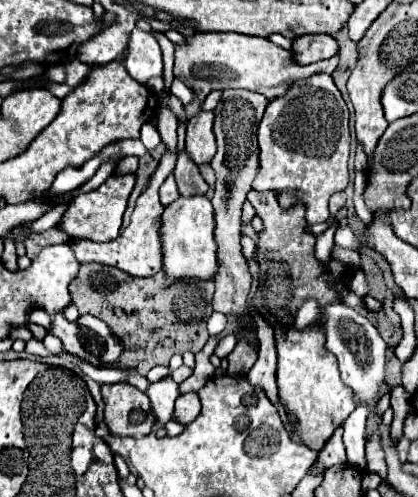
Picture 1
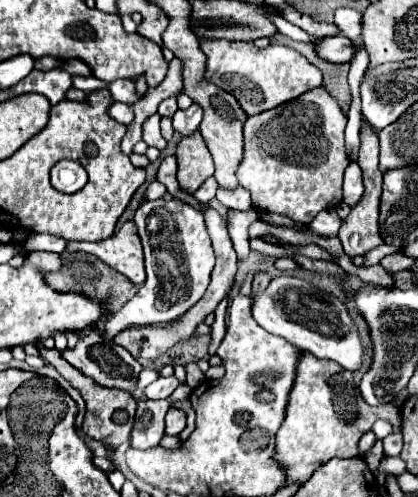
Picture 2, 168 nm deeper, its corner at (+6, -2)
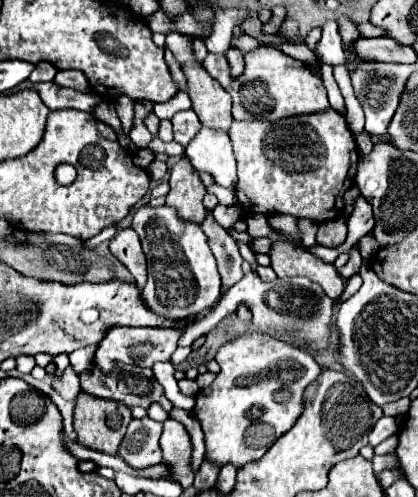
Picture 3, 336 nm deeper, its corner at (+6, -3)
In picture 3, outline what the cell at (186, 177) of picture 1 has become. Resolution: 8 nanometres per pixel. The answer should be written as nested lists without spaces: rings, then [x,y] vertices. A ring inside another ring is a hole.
[[[113,327],[109,335],[99,343],[99,349],[93,357],[93,361],[103,369],[109,371],[115,367],[115,363],[131,363],[141,367],[153,367],[157,361],[169,361],[173,351],[177,349],[179,337],[183,329],[173,327]]]

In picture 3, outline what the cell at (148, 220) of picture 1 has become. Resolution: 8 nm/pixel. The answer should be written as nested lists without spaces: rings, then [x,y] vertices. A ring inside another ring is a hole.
[[[121,229],[111,241],[109,241],[111,253],[129,269],[129,273],[135,277],[137,287],[145,287],[147,281],[147,265],[145,255],[141,251],[139,235],[133,229]]]

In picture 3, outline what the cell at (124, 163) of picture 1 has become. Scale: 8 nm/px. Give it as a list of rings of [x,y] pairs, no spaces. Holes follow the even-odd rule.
[[[140,149],[133,156],[134,165],[147,168],[155,159],[155,154],[149,149]]]

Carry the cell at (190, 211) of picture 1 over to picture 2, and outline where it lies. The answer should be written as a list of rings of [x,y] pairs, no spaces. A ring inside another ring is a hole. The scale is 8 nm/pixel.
[[[145,200],[135,212],[135,224],[139,228],[139,238],[145,250],[145,270],[147,280],[141,290],[117,312],[113,314],[101,330],[105,340],[111,340],[117,332],[131,326],[167,324],[185,314],[209,286],[209,276],[215,266],[215,254],[205,230],[205,220],[201,212],[183,204],[181,200]]]

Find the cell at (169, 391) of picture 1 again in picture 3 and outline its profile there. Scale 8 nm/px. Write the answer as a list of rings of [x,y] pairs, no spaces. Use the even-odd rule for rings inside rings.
[[[151,417],[133,419],[127,427],[125,439],[121,441],[119,455],[135,469],[145,469],[161,463],[161,437],[163,423],[153,421]]]

